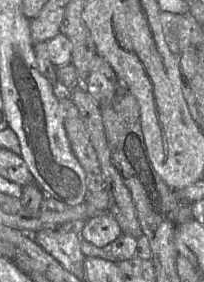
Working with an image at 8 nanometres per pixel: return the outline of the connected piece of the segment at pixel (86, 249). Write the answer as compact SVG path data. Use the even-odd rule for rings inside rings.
M124 233L104 247L81 240L81 250L85 257L98 257L115 263L134 258L136 246L137 238Z

